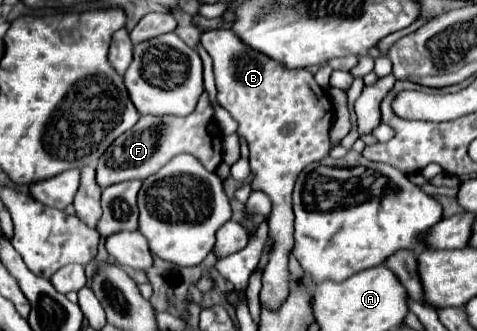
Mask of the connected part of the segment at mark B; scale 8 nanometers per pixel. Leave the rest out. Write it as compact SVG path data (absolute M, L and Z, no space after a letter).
M227 29L223 31L207 31L201 35L201 43L213 57L215 69L215 85L217 85L217 103L229 111L229 115L237 121L237 133L243 135L249 143L249 161L253 173L253 189L263 189L271 201L273 211L269 215L269 235L273 239L273 249L269 263L263 273L263 289L261 303L277 309L287 293L289 293L289 269L287 269L287 253L293 247L293 203L291 193L299 173L313 161L329 155L329 127L331 127L331 101L329 95L315 83L313 73L307 69L287 69L275 59L269 59L265 53L249 47L237 33Z

